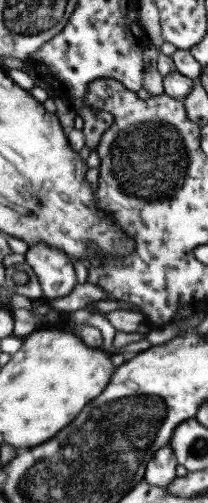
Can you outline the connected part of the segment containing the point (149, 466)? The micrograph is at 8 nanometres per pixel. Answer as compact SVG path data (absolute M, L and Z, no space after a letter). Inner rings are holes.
M169 444L153 452L151 460L147 460L144 468L143 480L149 485L163 487L171 484L175 478L175 454Z

